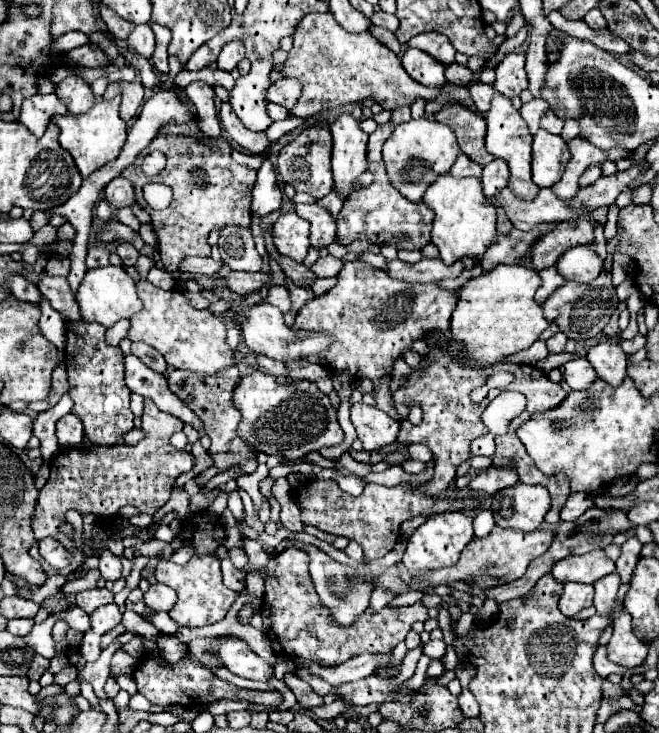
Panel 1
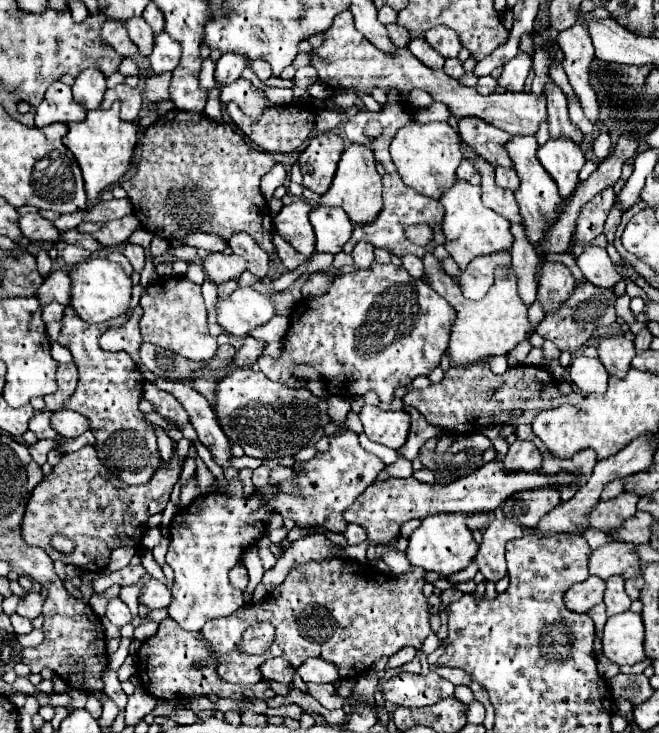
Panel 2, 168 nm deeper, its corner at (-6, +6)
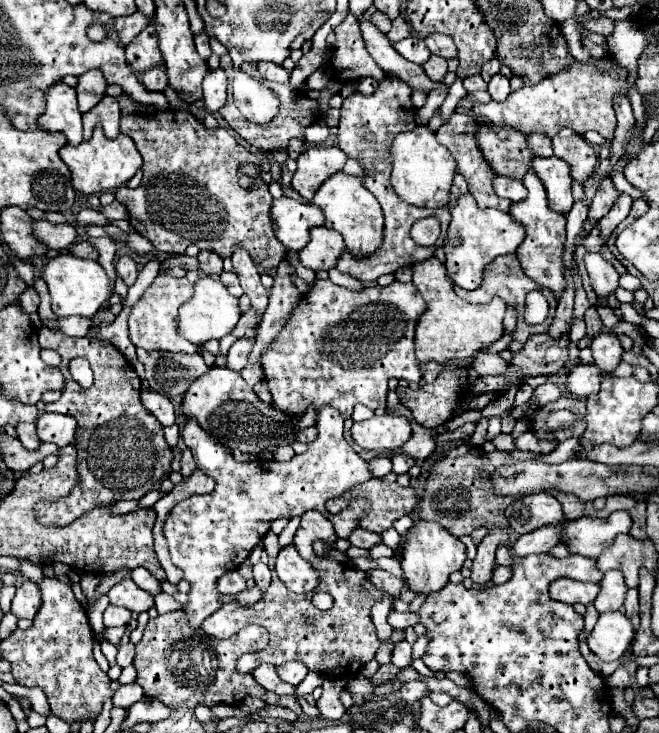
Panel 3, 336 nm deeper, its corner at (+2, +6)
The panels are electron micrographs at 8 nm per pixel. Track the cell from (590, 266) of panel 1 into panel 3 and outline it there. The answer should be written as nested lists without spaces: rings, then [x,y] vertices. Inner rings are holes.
[[[592,252],[586,254],[584,262],[586,262],[586,270],[594,292],[600,298],[610,296],[618,288],[618,272],[614,270],[614,266],[608,264],[600,254],[592,254]]]

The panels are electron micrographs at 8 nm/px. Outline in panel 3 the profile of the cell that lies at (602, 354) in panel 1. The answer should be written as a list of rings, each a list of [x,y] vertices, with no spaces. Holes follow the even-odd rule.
[[[600,332],[592,340],[590,348],[592,348],[592,354],[594,354],[596,366],[606,370],[606,372],[612,372],[620,364],[620,358],[622,358],[622,352],[624,352],[618,336],[612,334],[612,332]]]

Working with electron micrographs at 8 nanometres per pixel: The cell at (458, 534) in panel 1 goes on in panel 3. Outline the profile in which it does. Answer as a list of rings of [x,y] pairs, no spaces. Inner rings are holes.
[[[414,522],[414,526],[408,530],[408,542],[402,552],[402,570],[404,570],[404,582],[408,590],[414,594],[432,594],[438,592],[448,584],[448,576],[462,568],[466,560],[466,546],[460,542],[460,538],[452,536],[450,532],[444,532],[440,524],[434,522]]]

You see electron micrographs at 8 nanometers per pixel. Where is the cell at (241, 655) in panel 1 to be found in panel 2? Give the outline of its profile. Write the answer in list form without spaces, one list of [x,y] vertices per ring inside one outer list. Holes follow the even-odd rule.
[[[276,658],[276,660],[268,660],[260,666],[260,672],[264,678],[282,682],[282,684],[290,684],[292,676],[294,676],[294,666],[288,664],[284,658]]]

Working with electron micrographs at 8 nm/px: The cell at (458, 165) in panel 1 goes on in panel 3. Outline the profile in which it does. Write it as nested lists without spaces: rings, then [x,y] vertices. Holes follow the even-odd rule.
[[[456,174],[456,176],[454,176],[454,184],[452,184],[452,204],[454,204],[462,194],[466,194],[466,192],[468,192],[468,186],[466,186],[464,176],[462,176],[462,174]]]

